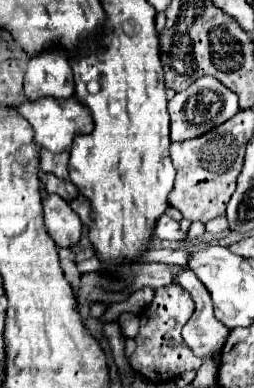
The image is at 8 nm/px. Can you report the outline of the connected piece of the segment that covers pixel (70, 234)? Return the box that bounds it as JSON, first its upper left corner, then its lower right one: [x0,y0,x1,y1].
[43,194,81,246]

